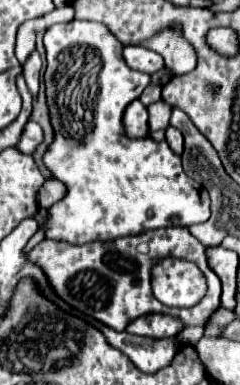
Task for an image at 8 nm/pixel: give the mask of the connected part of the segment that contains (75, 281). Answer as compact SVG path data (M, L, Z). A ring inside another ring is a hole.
M167 227L167 229L153 229L131 237L119 237L115 241L95 241L87 245L67 245L63 241L41 241L29 255L29 261L39 265L59 299L63 299L69 307L81 311L87 317L109 325L111 329L125 331L125 327L141 315L149 313L165 313L179 317L185 327L189 325L203 325L213 311L219 309L221 297L221 283L219 277L209 269L205 257L205 245L201 245L187 227ZM163 257L179 257L193 261L207 279L207 293L205 299L193 307L177 309L159 303L153 297L149 275L153 265Z

